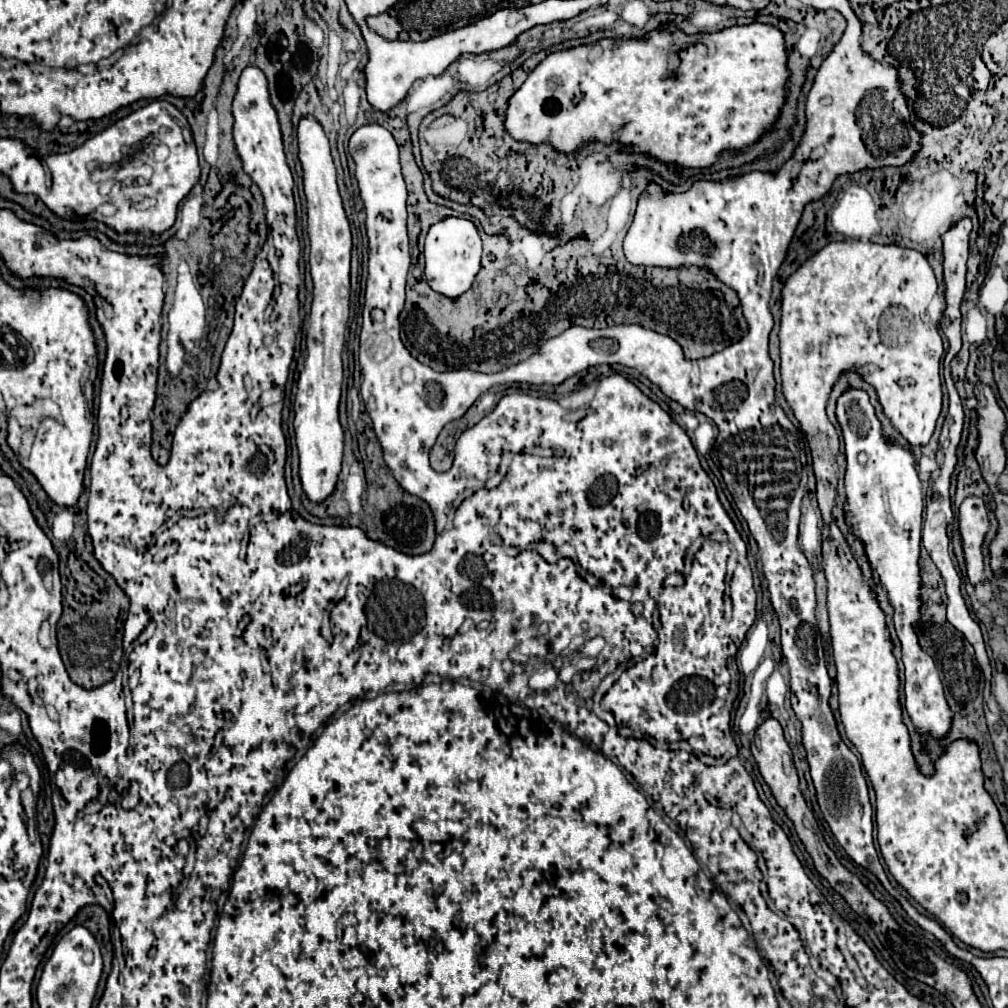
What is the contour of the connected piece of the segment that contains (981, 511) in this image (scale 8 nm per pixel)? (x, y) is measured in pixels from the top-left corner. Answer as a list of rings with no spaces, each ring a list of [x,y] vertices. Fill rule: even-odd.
[[[967,498],[959,506],[959,530],[963,540],[963,552],[967,560],[967,578],[975,586],[983,580],[985,556],[983,556],[983,542],[989,530],[987,508],[981,498]]]

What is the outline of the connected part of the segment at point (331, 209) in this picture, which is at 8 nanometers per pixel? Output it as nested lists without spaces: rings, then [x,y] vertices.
[[[303,118],[297,126],[299,160],[303,164],[303,184],[307,196],[307,232],[311,240],[311,276],[313,304],[307,328],[307,358],[299,374],[299,390],[295,396],[295,440],[299,450],[299,474],[309,500],[325,500],[341,472],[343,432],[339,424],[339,403],[343,383],[342,352],[346,335],[343,332],[349,318],[350,264],[352,234],[339,188],[337,172],[329,152],[329,140],[315,118]]]

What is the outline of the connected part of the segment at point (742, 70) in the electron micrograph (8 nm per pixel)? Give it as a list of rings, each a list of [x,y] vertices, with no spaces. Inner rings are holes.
[[[667,22],[667,24],[647,32],[641,38],[603,38],[595,44],[581,44],[581,46],[573,46],[573,48],[567,48],[567,50],[561,50],[561,52],[551,52],[545,60],[539,62],[539,66],[527,76],[527,80],[509,98],[507,108],[505,108],[503,126],[513,140],[529,142],[529,144],[535,144],[535,146],[549,144],[559,154],[577,154],[589,142],[623,144],[623,152],[645,154],[645,156],[651,156],[651,158],[666,164],[675,164],[679,168],[685,168],[685,170],[693,170],[693,168],[701,170],[701,168],[713,166],[719,160],[721,152],[731,150],[735,154],[743,154],[751,144],[757,144],[763,134],[775,130],[781,108],[783,108],[785,98],[787,98],[785,84],[791,76],[789,66],[787,66],[787,58],[789,58],[789,52],[785,48],[785,34],[777,26],[771,26],[771,24],[753,22],[753,24],[723,28],[715,34],[687,34],[687,32],[679,30],[673,22]],[[677,38],[681,38],[683,44],[687,42],[687,38],[695,38],[695,40],[691,40],[687,46],[683,46],[683,44],[677,46]]]

